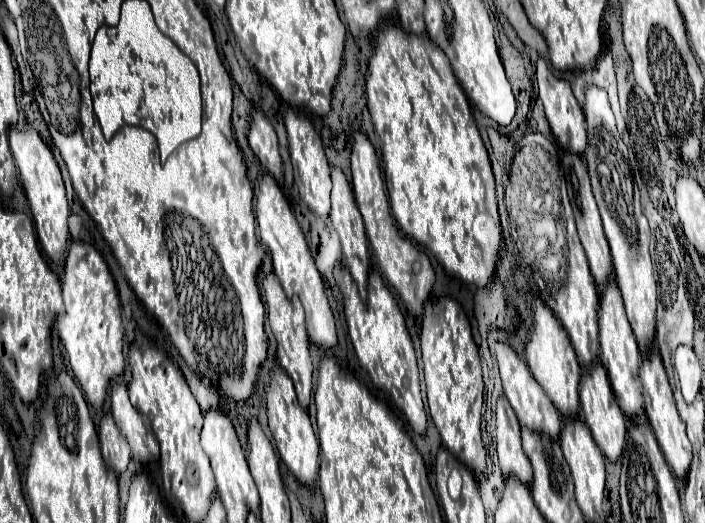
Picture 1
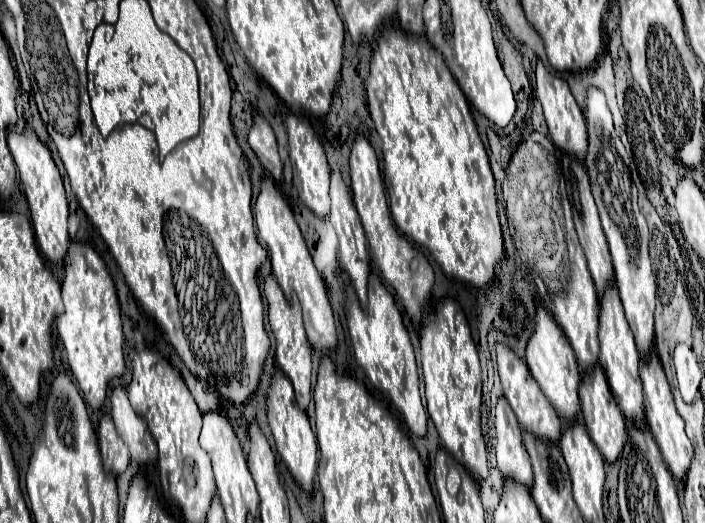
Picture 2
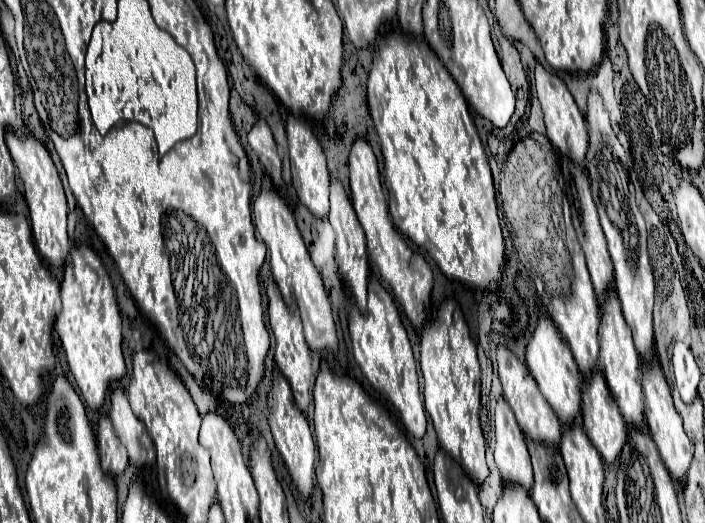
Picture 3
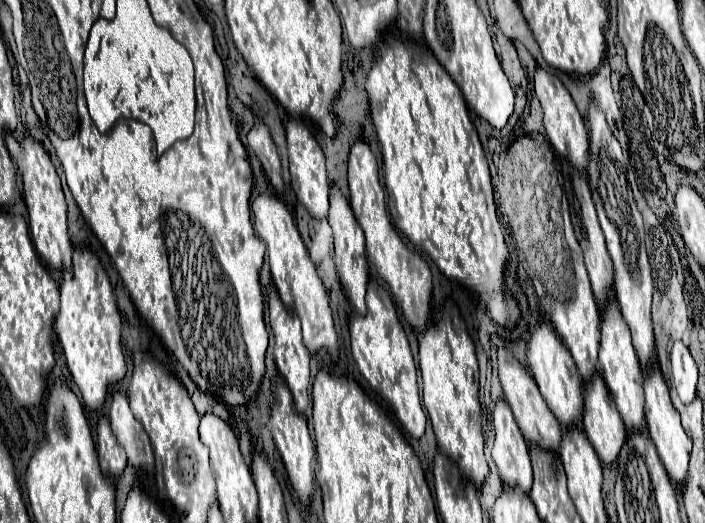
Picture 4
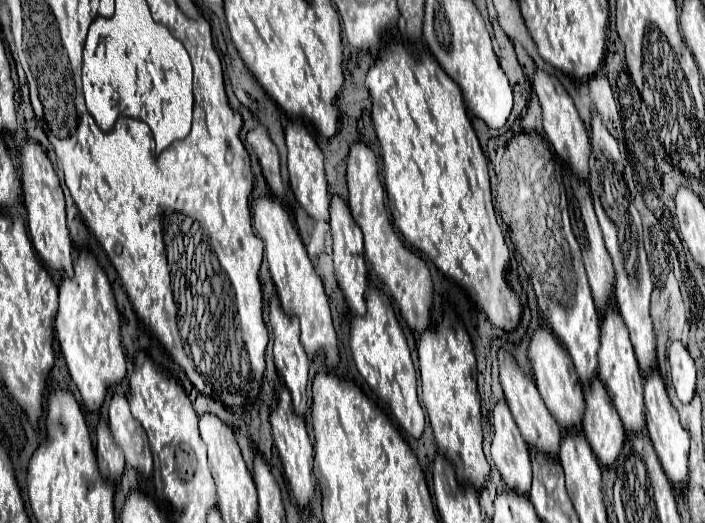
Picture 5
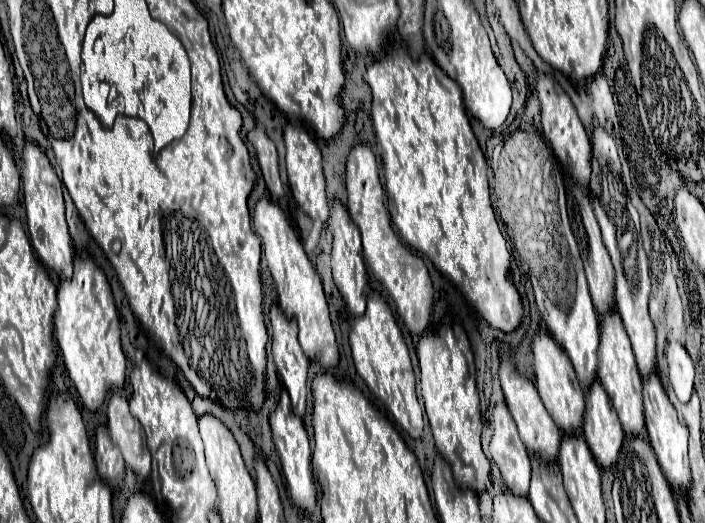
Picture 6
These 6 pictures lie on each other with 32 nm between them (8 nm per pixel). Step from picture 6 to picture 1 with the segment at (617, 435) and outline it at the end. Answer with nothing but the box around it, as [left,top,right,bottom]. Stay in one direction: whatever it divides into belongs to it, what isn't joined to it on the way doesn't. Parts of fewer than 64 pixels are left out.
[580,364,626,462]

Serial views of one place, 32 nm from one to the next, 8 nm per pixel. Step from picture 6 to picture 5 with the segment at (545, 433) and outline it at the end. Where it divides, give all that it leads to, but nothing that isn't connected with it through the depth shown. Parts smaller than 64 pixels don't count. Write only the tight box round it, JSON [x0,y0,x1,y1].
[498,352,562,458]

